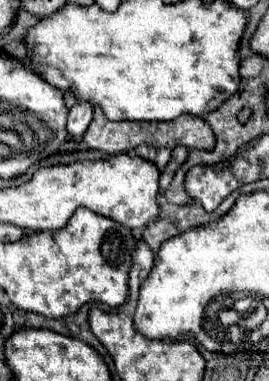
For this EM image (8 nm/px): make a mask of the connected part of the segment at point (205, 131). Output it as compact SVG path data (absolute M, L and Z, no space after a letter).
M97 106L93 114L93 122L89 124L87 132L83 134L83 142L93 150L103 150L107 154L121 154L127 150L137 148L139 144L149 144L155 148L175 148L175 146L187 146L187 148L199 148L199 150L213 150L215 148L215 136L211 132L211 126L197 116L183 114L171 122L111 122L105 118L103 110Z

